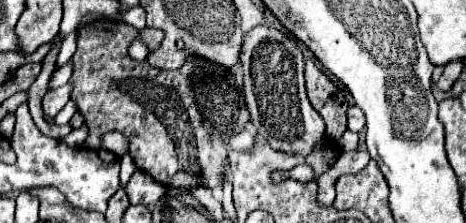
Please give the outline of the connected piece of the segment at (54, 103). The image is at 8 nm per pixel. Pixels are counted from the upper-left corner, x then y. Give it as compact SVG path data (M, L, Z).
M62 86L62 88L56 88L56 90L48 90L42 98L42 108L44 108L44 116L48 118L54 118L64 106L66 102L70 100L70 86Z

